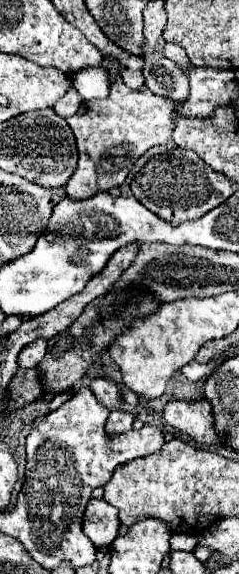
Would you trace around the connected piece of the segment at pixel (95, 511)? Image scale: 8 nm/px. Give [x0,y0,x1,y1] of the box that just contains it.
[82,499,118,549]

